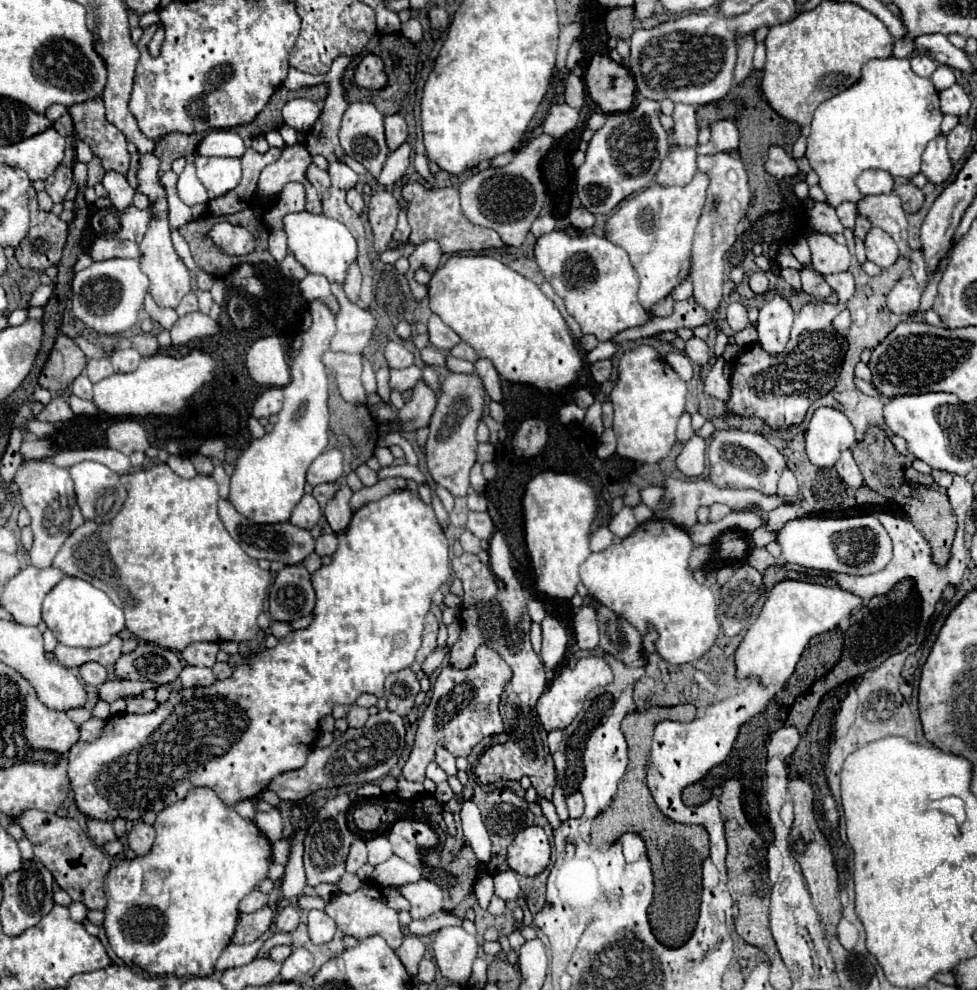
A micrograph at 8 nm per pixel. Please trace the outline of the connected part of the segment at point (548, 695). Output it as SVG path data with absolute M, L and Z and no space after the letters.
M588 656L588 658L580 658L576 664L570 664L566 668L562 668L562 672L552 680L550 688L540 696L536 710L540 714L540 720L544 724L544 728L550 732L554 728L566 728L576 714L580 712L582 704L584 704L584 696L588 696L588 692L596 686L606 686L614 680L612 668L610 664L600 658L600 656Z

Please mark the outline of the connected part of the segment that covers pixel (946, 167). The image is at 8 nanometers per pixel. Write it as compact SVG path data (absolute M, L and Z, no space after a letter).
M946 136L934 138L922 156L922 174L932 184L944 184L952 174L952 160L946 152Z

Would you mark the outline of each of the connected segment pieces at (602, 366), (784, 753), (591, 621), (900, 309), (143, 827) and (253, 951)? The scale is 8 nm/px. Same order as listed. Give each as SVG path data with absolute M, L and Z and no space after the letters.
M600 360L596 364L590 366L590 372L592 372L592 378L602 384L602 382L608 382L610 380L610 374L612 374L612 360Z
M784 726L780 730L776 730L772 736L770 736L770 744L768 744L768 756L778 756L780 760L786 760L798 746L800 742L800 736L798 736L798 730L792 728L792 726Z
M582 606L580 612L574 616L574 632L580 650L594 650L598 646L596 612L592 606Z
M904 276L888 294L888 308L900 316L912 316L918 312L922 290L912 276Z
M138 822L136 828L128 834L128 842L130 842L130 848L134 850L136 856L146 856L150 850L152 850L152 844L154 844L154 838L156 838L156 832L152 826L144 824L144 822Z
M268 930L262 938L258 938L252 944L244 944L244 946L236 946L236 944L228 944L228 948L220 954L214 970L228 970L228 968L236 968L236 966L244 966L248 962L252 962L258 954L258 950L262 948L262 944L272 936L272 930Z

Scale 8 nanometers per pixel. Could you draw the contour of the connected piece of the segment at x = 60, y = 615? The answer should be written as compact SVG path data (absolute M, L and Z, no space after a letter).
M66 576L58 582L42 606L42 620L52 630L56 640L66 646L76 648L98 648L108 644L108 640L124 630L124 612L118 608L102 590L94 588L90 582Z

